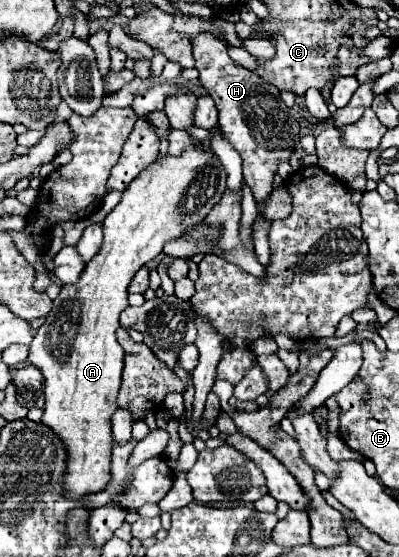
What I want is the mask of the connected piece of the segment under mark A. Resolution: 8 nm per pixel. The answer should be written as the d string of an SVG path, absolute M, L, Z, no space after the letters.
M190 144L180 156L162 156L150 164L134 182L122 192L122 200L104 220L104 242L98 254L86 264L76 284L62 286L62 292L54 300L44 326L38 328L30 344L30 362L44 374L44 416L42 424L58 434L62 440L68 460L62 494L70 500L80 500L86 494L106 490L110 482L110 452L112 452L112 416L118 408L116 396L120 390L120 376L124 364L124 350L116 340L118 316L128 306L128 284L134 274L150 260L162 254L162 246L168 240L180 238L186 228L202 222L212 206L222 198L226 190L226 170L212 150L198 144Z

